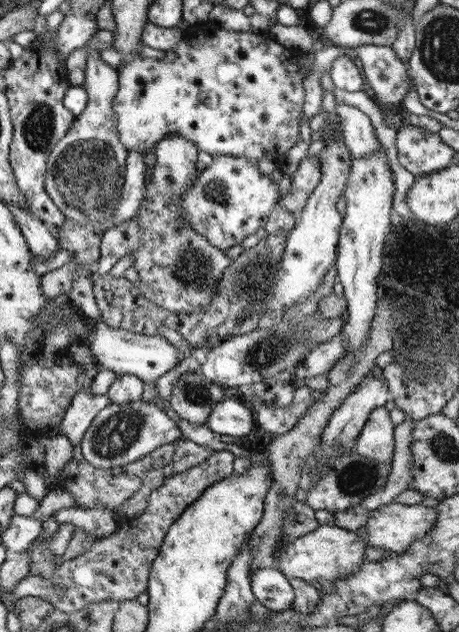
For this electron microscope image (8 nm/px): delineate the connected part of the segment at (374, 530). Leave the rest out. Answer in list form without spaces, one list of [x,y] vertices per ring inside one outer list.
[[[396,502],[373,509],[368,516],[366,527],[368,532],[362,539],[367,543],[368,549],[383,549],[390,553],[404,553],[411,543],[422,539],[434,525],[437,513],[434,508],[422,504],[402,505]]]

